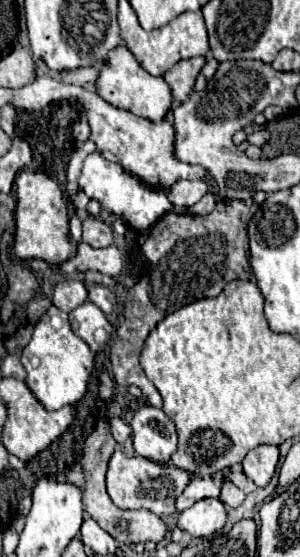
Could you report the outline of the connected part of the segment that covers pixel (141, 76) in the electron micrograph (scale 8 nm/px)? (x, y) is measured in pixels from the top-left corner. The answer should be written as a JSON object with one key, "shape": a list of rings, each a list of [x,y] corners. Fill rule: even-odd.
{"shape":[[[120,45],[114,51],[110,51],[108,61],[102,67],[100,77],[96,79],[96,87],[98,87],[98,95],[110,105],[132,111],[134,115],[154,123],[162,121],[172,105],[172,91],[168,83],[162,77],[154,77],[148,71],[144,71],[140,63],[136,61],[136,57],[126,49],[126,45]]]}

